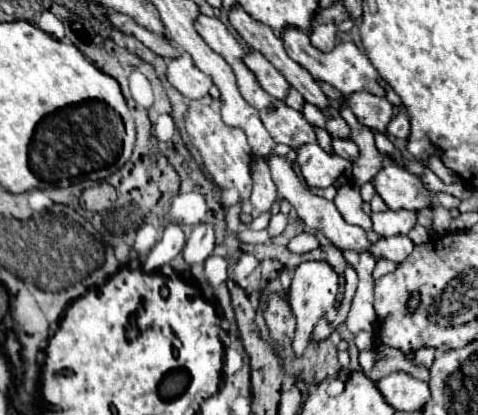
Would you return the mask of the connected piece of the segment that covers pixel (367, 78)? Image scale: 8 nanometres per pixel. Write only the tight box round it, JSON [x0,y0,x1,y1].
[282,27,384,97]

